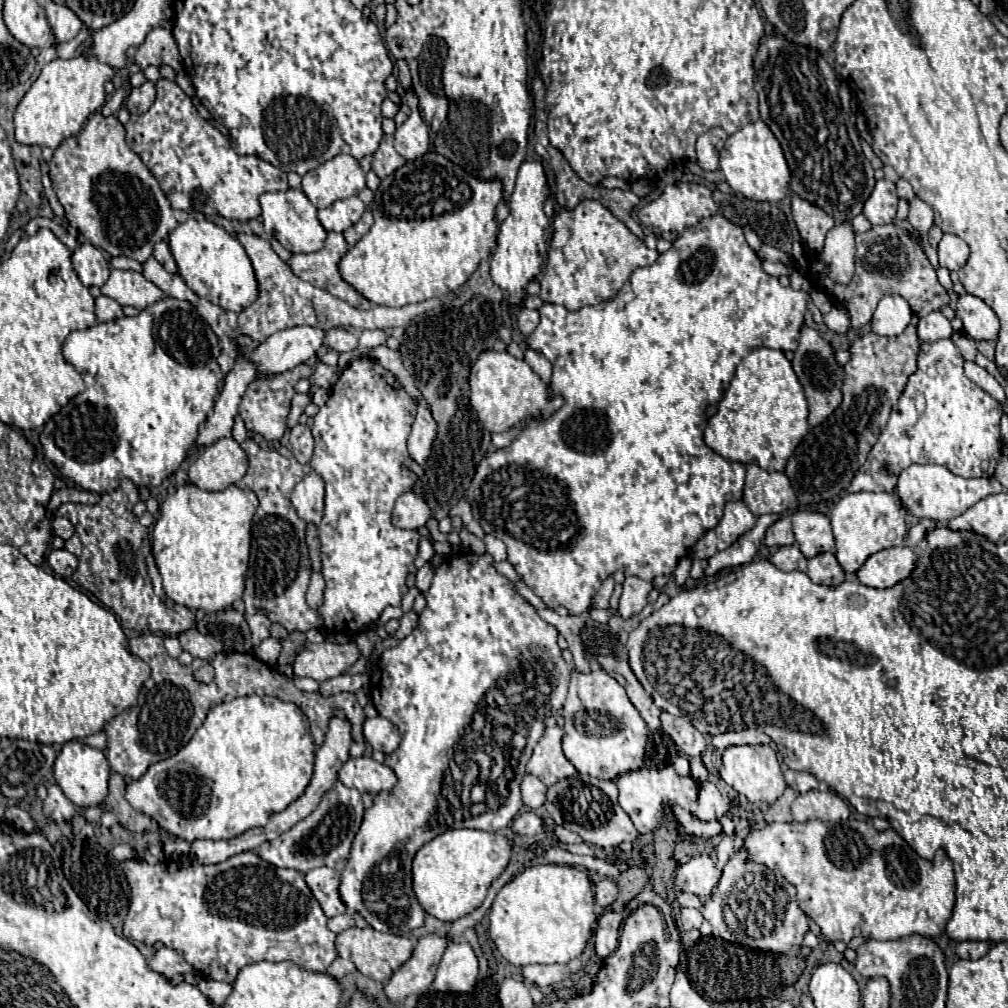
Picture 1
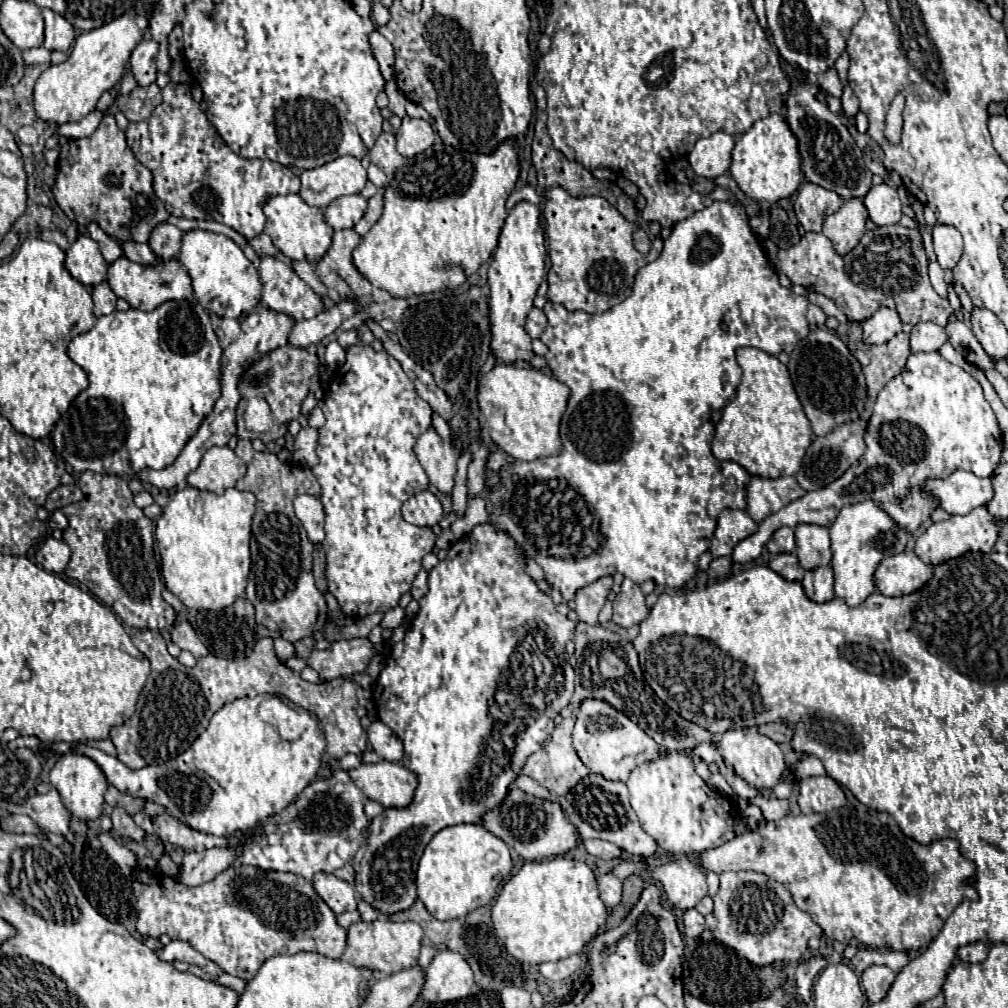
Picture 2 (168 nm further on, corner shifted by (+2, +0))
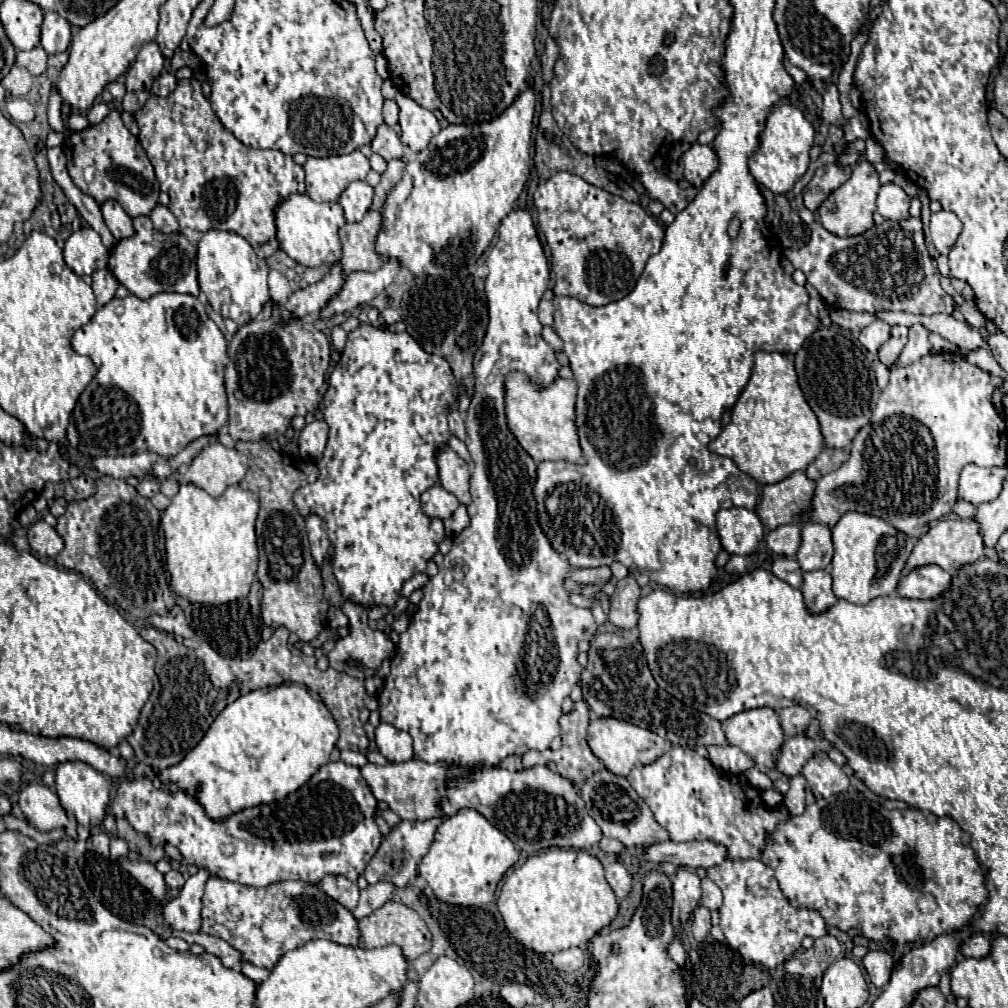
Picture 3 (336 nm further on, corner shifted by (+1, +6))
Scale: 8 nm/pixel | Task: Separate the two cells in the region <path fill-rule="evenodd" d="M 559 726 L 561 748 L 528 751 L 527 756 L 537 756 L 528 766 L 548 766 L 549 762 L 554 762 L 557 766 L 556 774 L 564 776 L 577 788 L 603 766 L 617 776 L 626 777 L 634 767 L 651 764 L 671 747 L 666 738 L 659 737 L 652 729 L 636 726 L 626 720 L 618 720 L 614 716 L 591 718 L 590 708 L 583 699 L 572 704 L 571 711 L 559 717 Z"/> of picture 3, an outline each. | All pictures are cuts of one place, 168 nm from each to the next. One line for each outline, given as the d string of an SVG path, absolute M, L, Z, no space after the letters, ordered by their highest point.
M583 699L572 704L571 711L559 717L561 748L559 750L549 748L544 751L528 751L527 756L537 756L535 760L529 762L528 766L548 766L549 762L554 762L555 766L557 766L556 774L564 776L566 780L570 780L574 786L579 788L582 783L585 783L587 778L590 778L592 774L603 767L600 760L593 755L587 743L587 731L590 719L590 708Z
M614 716L591 718L588 724L587 743L604 768L621 777L629 775L637 765L651 764L671 747L668 740L659 737L656 731L636 726L626 720L618 720Z

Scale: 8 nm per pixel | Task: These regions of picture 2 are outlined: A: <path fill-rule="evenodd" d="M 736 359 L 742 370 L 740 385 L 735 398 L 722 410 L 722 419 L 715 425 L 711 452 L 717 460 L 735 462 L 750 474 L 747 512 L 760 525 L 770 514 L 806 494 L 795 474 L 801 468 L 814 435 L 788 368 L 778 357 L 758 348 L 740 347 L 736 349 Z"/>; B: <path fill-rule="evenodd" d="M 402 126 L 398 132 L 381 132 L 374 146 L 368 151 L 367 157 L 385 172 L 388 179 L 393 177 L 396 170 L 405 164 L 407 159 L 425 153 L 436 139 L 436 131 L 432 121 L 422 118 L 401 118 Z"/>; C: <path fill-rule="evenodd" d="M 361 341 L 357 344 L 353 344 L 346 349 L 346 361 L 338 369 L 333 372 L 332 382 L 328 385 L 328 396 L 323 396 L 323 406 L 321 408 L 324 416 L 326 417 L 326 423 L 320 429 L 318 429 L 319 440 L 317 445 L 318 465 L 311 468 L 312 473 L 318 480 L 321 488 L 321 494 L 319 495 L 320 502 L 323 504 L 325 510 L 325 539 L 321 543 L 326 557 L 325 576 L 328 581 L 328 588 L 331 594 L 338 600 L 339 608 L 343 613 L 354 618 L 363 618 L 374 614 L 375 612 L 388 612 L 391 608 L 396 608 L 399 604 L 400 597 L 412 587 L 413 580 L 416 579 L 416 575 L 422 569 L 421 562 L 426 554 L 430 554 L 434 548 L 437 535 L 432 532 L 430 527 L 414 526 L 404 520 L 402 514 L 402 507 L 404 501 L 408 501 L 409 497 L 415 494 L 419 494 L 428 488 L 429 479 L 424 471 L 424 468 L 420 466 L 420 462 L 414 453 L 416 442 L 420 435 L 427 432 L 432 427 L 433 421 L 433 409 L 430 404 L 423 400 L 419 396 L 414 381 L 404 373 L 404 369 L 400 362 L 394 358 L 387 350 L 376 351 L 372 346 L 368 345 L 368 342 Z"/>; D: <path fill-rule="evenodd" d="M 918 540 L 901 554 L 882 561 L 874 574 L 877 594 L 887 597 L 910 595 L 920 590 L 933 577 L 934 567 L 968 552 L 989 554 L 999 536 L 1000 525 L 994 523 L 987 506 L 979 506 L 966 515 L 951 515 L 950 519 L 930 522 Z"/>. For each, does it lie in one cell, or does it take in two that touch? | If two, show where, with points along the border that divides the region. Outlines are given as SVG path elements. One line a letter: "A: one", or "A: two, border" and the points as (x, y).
A: two, border (794, 476), (780, 475), (775, 478), (767, 478), (753, 475), (751, 477)
B: two, border (395, 134), (396, 148), (406, 159)
C: one
D: two, border (910, 549), (926, 564), (933, 567)

